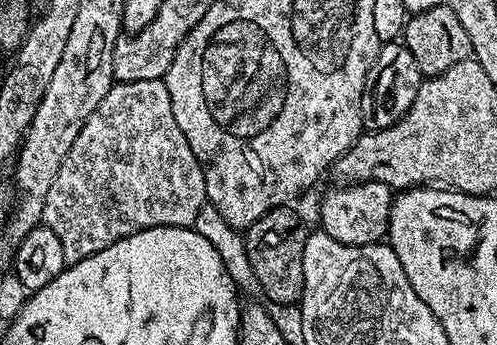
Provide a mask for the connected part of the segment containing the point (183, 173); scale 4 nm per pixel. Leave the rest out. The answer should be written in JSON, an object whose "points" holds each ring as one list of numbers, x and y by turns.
{"points":[[147,78,136,82,117,81,110,88,110,92,106,92,102,104,98,104,98,108,92,113,90,120,86,120,82,132,78,132,78,140,72,142,70,152,66,152,66,160,62,160,62,168,58,168,58,176,54,176,54,184,50,184,50,192,46,192,42,222,57,234,64,248,65,260,71,264,102,252,110,244,131,234,137,234,140,230,149,230,155,226,191,227,195,223,192,221,199,216,200,209,206,206,207,196,200,161,194,156,186,136,182,136,182,128,178,128,178,120,174,120,168,85,158,78]]}

